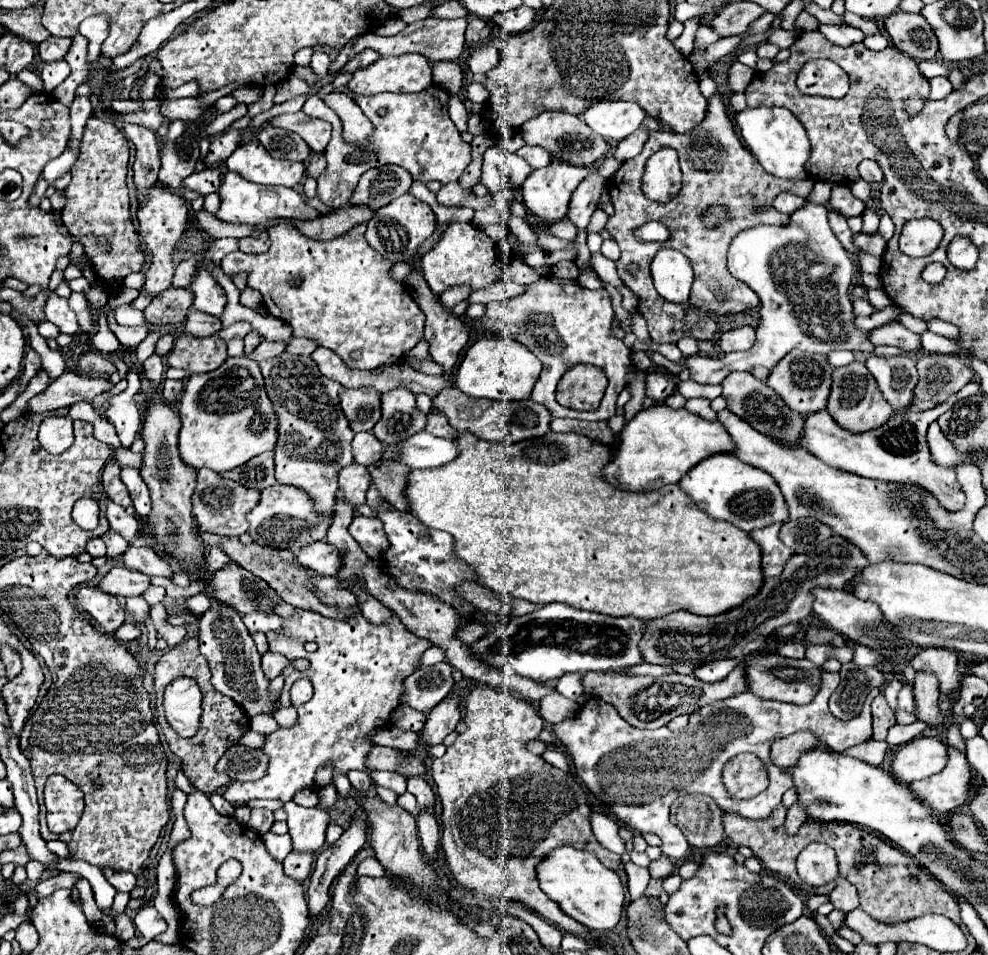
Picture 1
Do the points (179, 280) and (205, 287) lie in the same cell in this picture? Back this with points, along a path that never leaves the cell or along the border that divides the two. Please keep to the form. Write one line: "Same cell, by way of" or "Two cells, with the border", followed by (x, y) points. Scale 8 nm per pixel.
Two cells, with the border (190, 289), (191, 284), (195, 279), (198, 265), (200, 264), (200, 258)

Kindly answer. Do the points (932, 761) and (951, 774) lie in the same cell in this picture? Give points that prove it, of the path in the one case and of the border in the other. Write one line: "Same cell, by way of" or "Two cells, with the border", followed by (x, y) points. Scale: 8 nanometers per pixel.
Two cells, with the border (910, 785), (917, 780), (922, 780), (941, 772), (948, 764), (949, 747)

